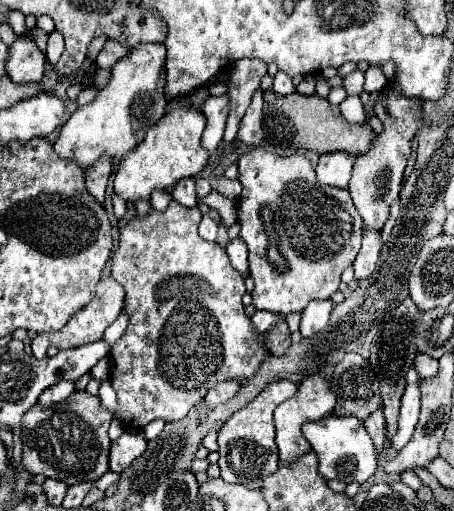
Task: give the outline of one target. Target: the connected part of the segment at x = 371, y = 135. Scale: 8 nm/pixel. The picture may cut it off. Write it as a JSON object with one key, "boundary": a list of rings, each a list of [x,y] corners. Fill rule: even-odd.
{"boundary":[[[265,90],[263,98],[265,98],[265,106],[263,106],[265,142],[271,146],[305,148],[317,154],[347,152],[353,156],[361,156],[369,152],[373,140],[377,138],[377,134],[371,130],[369,124],[345,122],[339,108],[319,96],[301,96],[297,92],[293,92],[291,96],[277,96],[275,92]]]}

